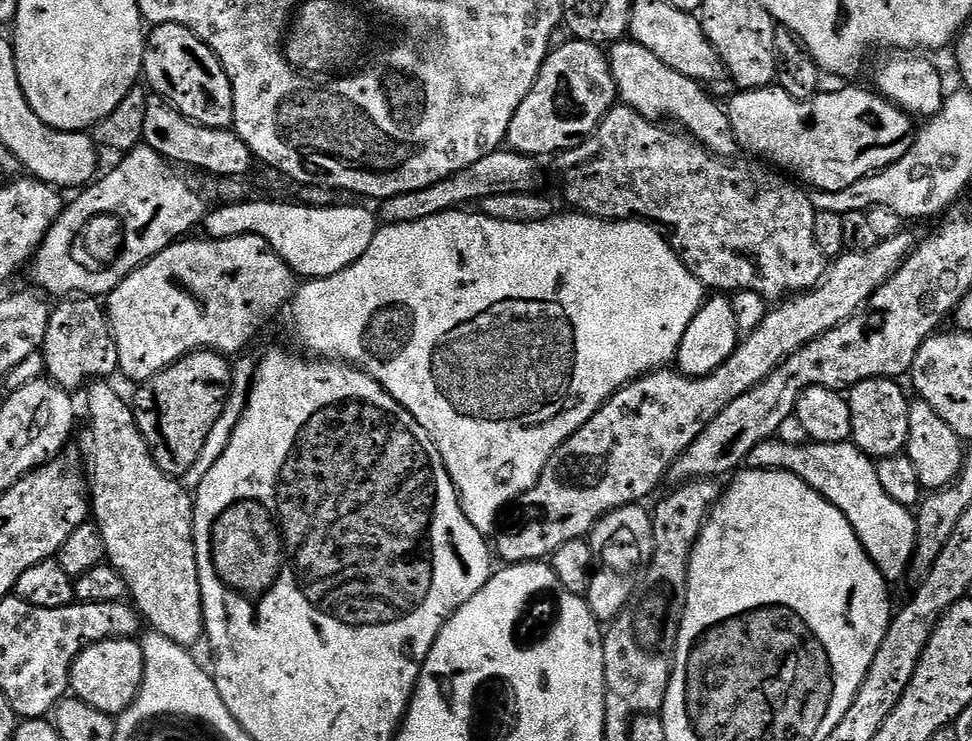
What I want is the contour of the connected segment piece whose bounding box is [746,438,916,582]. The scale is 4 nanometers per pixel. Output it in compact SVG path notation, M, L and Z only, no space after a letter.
M778 438L754 446L746 461L748 468L766 468L792 472L806 482L826 502L830 502L850 522L854 534L862 542L868 557L889 582L907 577L916 549L916 518L913 509L898 506L878 482L878 470L871 456L855 444L787 444Z

